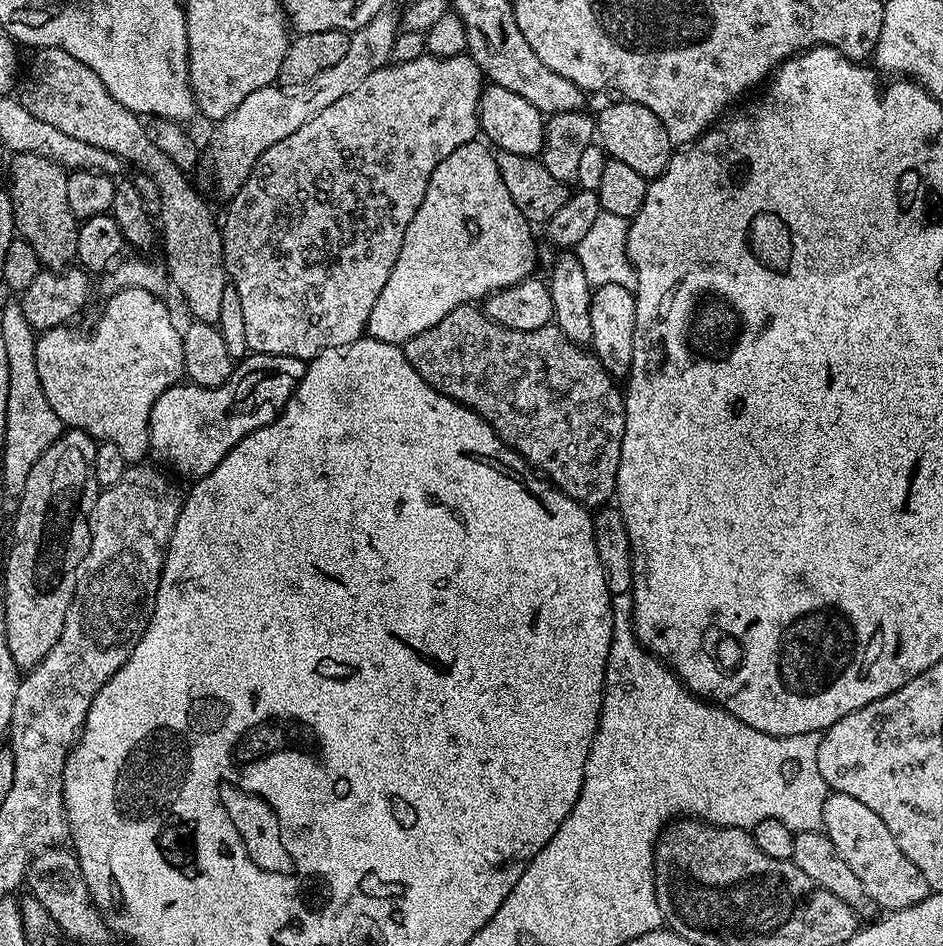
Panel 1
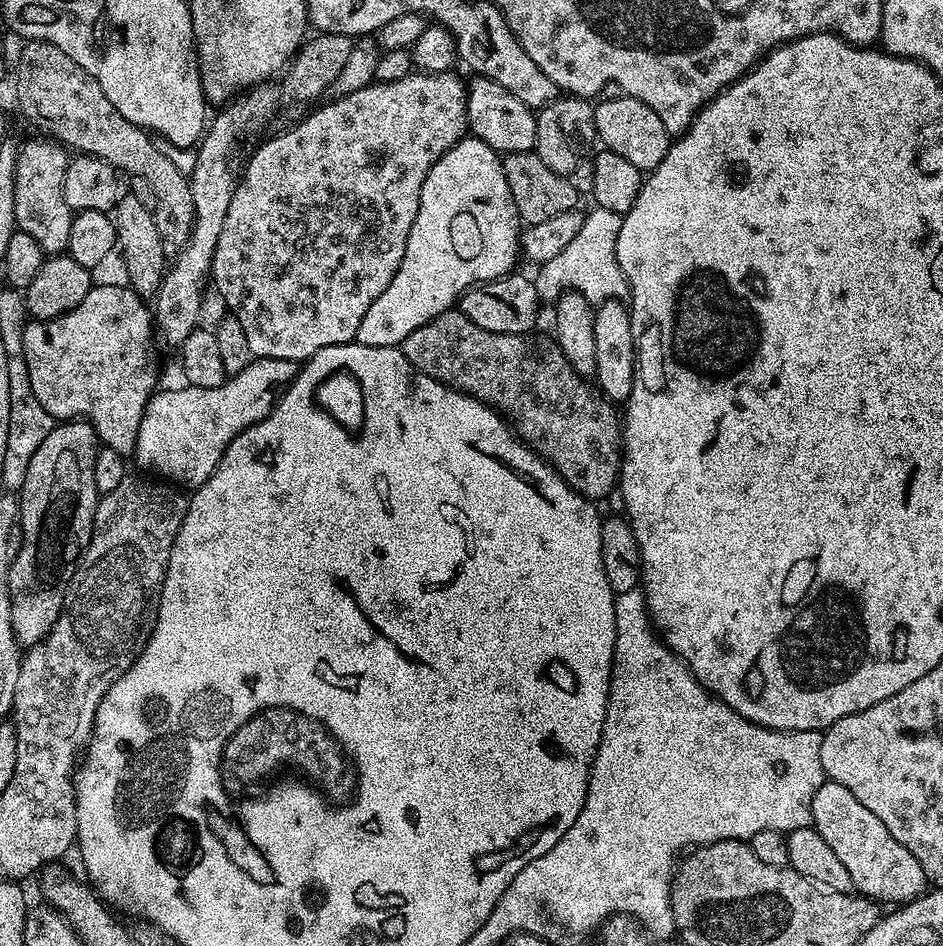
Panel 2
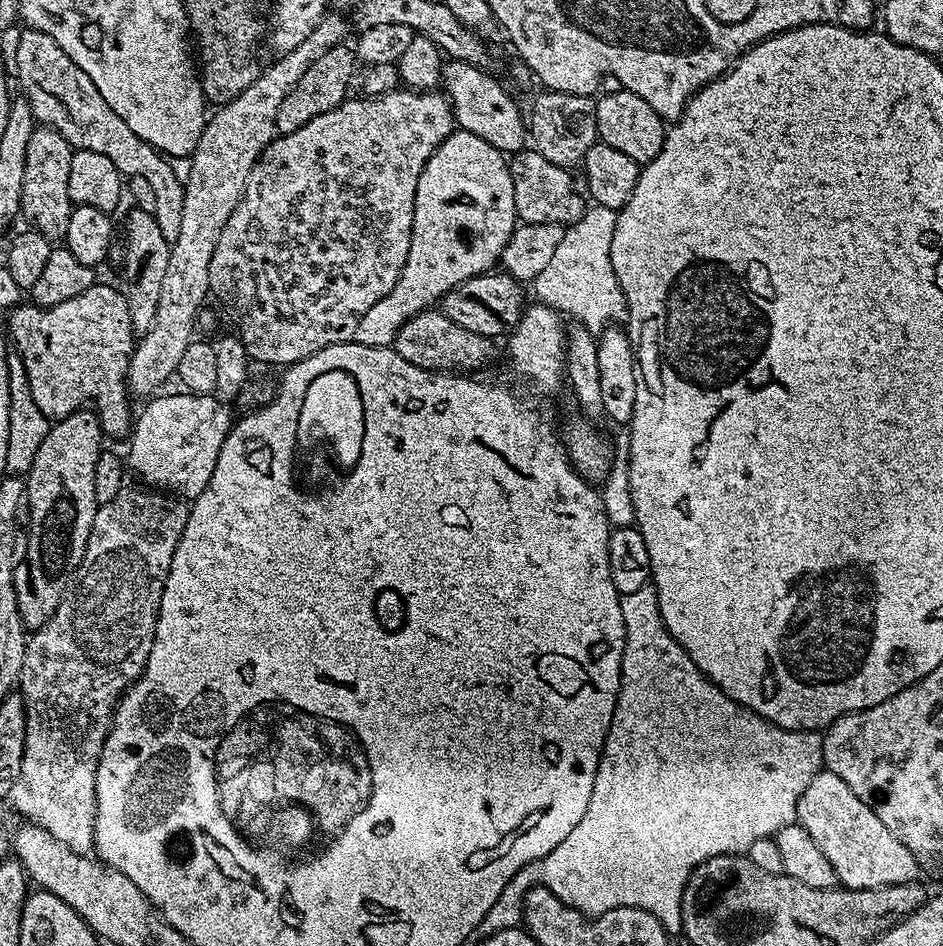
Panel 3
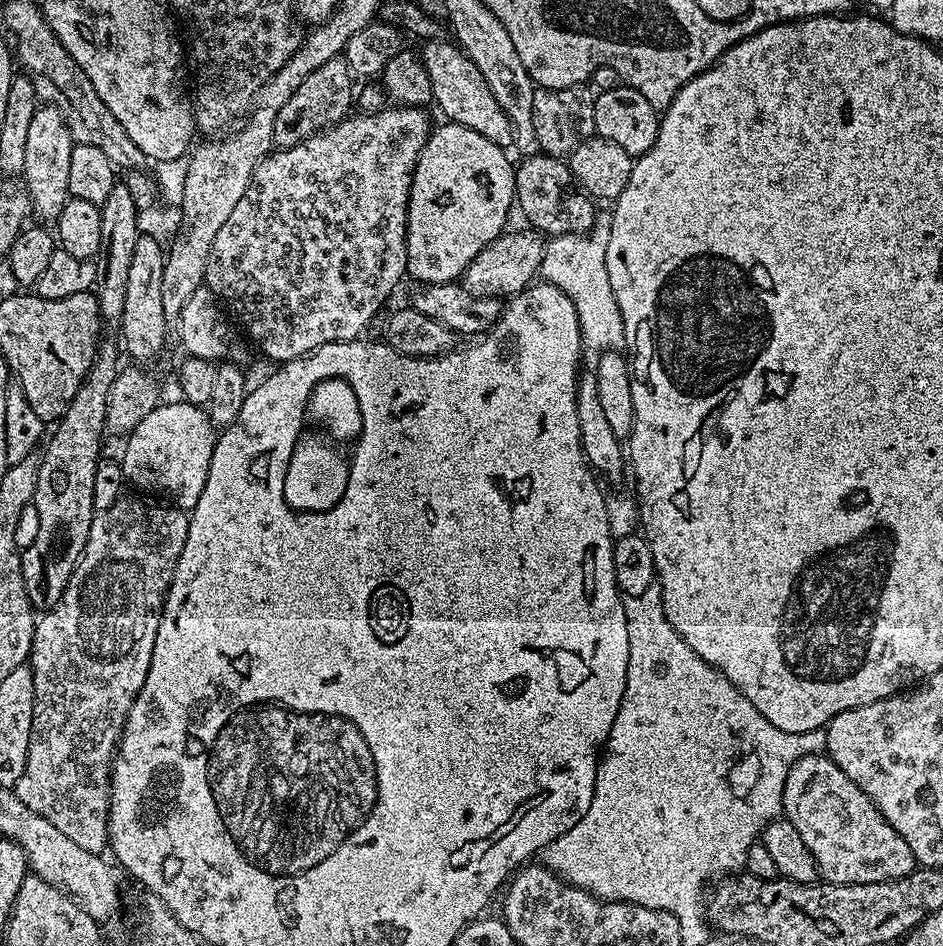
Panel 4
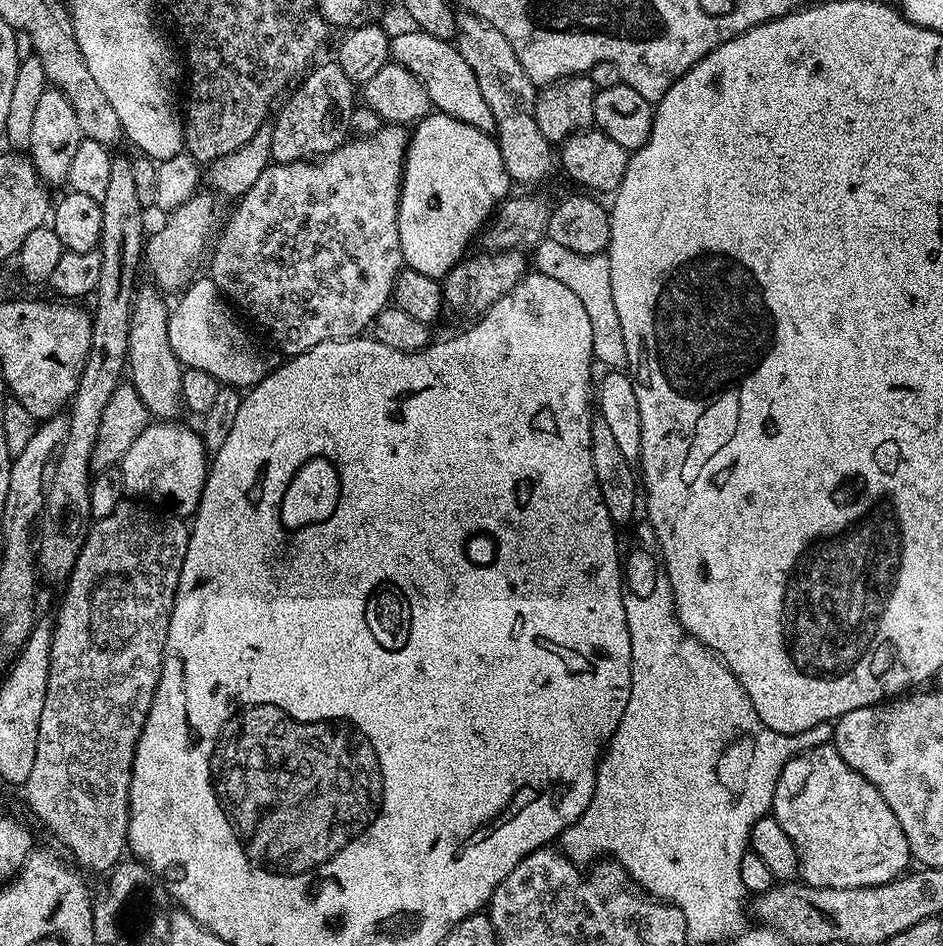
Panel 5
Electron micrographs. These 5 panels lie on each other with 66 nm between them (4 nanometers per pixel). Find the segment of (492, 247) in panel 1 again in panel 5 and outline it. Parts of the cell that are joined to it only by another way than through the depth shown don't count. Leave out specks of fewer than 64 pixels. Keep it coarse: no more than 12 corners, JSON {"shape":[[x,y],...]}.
{"shape":[[445,112],[411,129],[404,264],[443,278],[510,196],[500,145]]}

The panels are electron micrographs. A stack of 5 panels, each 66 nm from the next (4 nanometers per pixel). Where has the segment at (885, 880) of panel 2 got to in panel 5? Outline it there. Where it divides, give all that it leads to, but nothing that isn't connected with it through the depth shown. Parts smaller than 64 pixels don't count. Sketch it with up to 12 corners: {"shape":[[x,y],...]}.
{"shape":[[831,743],[786,762],[771,815],[811,888],[904,875],[894,810]]}

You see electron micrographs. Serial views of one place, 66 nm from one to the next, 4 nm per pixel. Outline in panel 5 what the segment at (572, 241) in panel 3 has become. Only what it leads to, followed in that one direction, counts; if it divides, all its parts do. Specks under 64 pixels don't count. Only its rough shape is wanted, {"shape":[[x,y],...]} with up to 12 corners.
{"shape":[[547,238],[535,271],[582,298],[592,355],[627,369],[626,337],[607,255],[583,256]]}

